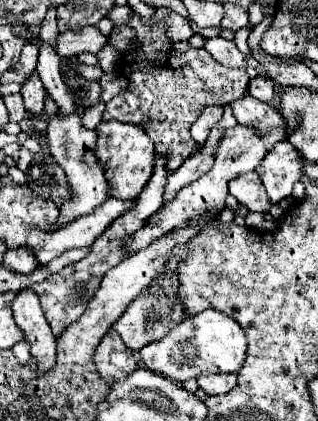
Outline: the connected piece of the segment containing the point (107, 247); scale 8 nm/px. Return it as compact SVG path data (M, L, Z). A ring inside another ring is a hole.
M157 156L157 158L155 158L153 176L151 176L151 180L147 182L143 194L139 194L137 206L135 206L131 212L119 216L119 218L95 240L95 244L91 246L91 252L89 252L83 260L79 260L79 262L75 262L75 264L63 268L63 270L57 272L57 274L51 274L51 278L47 278L45 282L39 282L39 284L31 286L31 290L33 290L33 292L39 296L39 300L41 300L41 308L43 308L43 312L45 312L45 318L47 318L47 322L49 322L51 332L55 334L55 338L59 338L59 336L65 332L65 328L67 328L69 324L73 324L73 322L79 320L79 316L85 312L89 300L93 298L95 290L99 288L101 278L103 278L113 266L117 266L117 264L125 258L125 254L123 254L123 252L125 252L125 248L123 248L123 238L125 238L125 240L131 238L131 234L135 234L135 232L161 208L167 176L169 176L169 174L167 174L167 168L163 166L163 158Z

